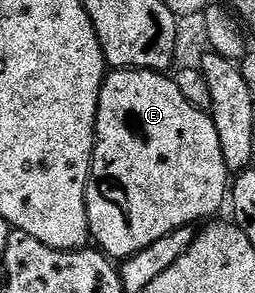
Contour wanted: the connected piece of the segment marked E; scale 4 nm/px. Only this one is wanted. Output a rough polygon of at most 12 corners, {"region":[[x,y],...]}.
{"region":[[107,72],[86,184],[127,259],[213,218],[232,174],[173,76]]}

